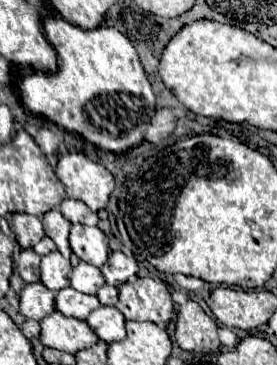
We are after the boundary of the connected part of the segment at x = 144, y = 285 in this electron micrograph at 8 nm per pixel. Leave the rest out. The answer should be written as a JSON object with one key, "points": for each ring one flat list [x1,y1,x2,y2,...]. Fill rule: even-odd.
{"points":[[132,276,132,280,118,288,116,308,126,320,148,320,158,326,168,324,174,314,172,296,166,284,162,280,138,276]]}

